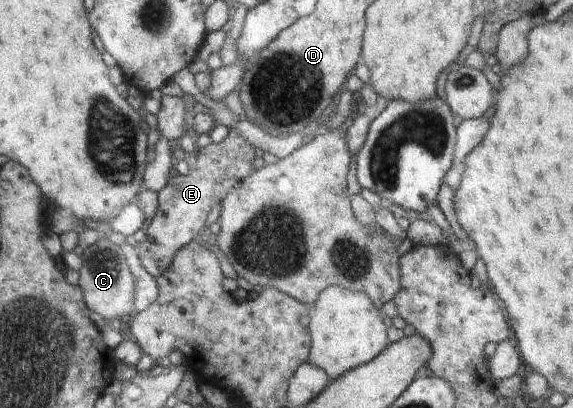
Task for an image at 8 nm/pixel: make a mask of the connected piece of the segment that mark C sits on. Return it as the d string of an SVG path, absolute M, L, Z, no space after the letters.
M100 236L93 245L83 249L79 270L79 288L84 293L88 309L100 313L107 323L112 319L130 319L135 311L135 279L128 267L121 246Z

